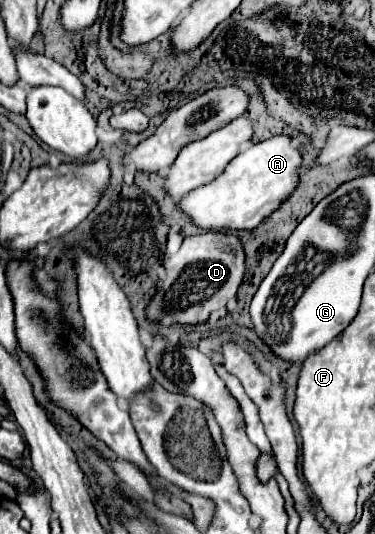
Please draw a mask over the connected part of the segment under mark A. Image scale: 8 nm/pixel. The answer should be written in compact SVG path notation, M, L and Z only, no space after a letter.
M275 135L241 151L215 181L187 193L179 201L179 207L197 223L197 227L203 229L253 229L259 227L261 221L265 221L273 211L281 207L281 203L285 203L295 193L295 189L299 187L301 169L301 145L293 145L291 137L287 135Z

